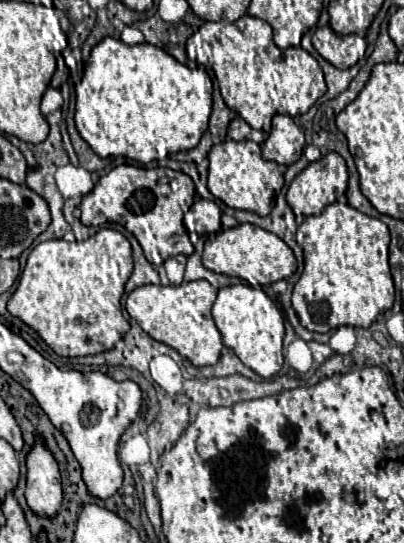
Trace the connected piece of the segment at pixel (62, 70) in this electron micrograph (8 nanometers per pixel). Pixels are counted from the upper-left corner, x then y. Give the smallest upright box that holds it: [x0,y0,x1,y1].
[50,55,70,88]

